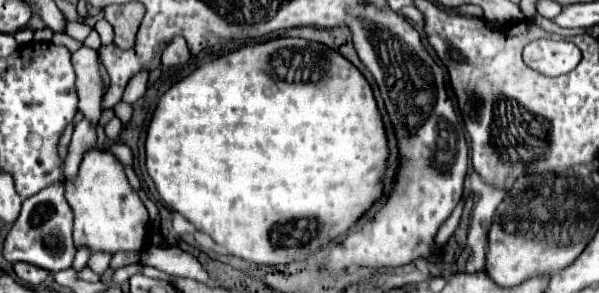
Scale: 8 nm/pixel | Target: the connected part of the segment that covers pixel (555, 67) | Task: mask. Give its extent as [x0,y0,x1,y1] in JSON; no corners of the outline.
[523,38,581,76]

